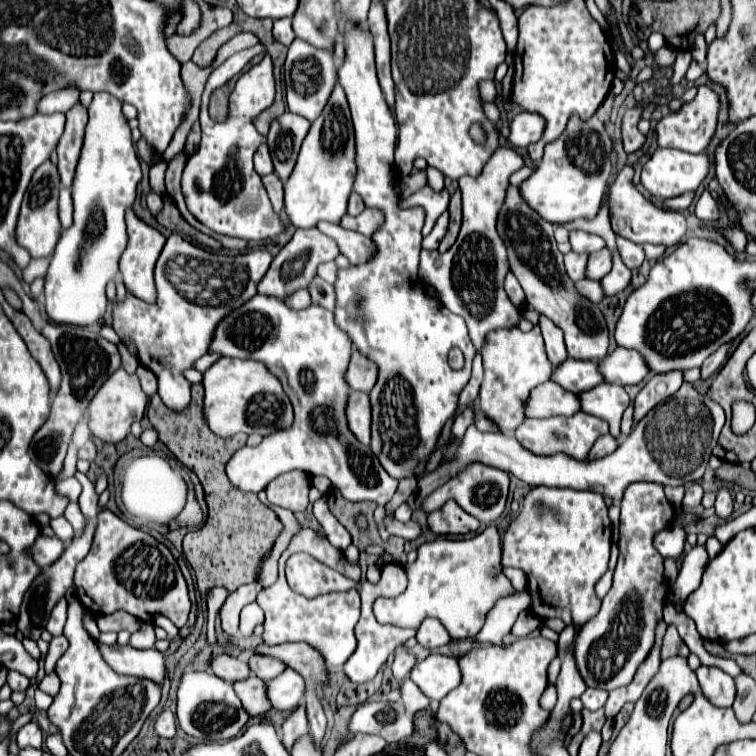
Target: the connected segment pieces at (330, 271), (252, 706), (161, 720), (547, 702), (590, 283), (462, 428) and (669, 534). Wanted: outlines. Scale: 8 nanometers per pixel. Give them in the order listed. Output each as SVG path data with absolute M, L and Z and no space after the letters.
M324 262L324 264L320 264L320 268L318 268L318 276L320 276L322 280L326 280L328 284L334 284L334 282L336 282L336 272L338 272L338 266L336 266L334 262Z
M248 676L248 680L238 680L234 682L234 690L240 696L244 710L250 716L258 716L268 712L272 706L266 698L266 686L264 680L260 680L258 676Z
M164 710L158 716L158 720L154 724L154 730L162 738L174 738L176 736L176 716L170 710Z
M548 684L548 688L544 690L544 694L542 694L542 698L540 698L540 706L542 706L544 710L552 710L554 704L556 704L556 686Z
M584 278L584 280L576 282L576 290L580 292L580 296L592 300L594 304L598 304L598 302L604 298L604 292L602 292L602 288L600 288L600 282L596 282L596 280Z
M468 406L468 408L464 408L464 410L456 416L456 420L454 420L454 424L452 424L452 434L454 434L456 438L462 438L470 422L472 422L472 408Z
M668 526L660 532L656 532L656 536L654 536L654 548L662 556L670 556L670 558L682 556L684 542L686 542L686 532L680 526Z

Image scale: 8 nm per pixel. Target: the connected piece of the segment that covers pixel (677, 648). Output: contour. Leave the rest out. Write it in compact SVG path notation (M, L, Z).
M668 626L668 632L664 636L664 644L662 644L662 658L670 658L670 656L688 656L690 650L688 646L682 642L682 638L676 632L676 626Z

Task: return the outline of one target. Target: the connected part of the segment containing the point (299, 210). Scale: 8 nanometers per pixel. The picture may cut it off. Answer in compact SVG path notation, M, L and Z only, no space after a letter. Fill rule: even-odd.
M336 84L332 96L328 98L328 104L324 106L324 112L318 116L318 120L312 122L310 132L302 144L296 168L284 184L284 206L290 224L296 228L314 228L320 220L338 224L346 214L354 178L354 128L346 94L342 86Z

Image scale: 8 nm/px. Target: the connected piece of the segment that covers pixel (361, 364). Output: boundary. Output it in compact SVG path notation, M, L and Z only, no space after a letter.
M354 350L350 358L350 366L346 370L346 384L350 386L350 390L370 392L376 384L376 364L370 362L358 350Z

